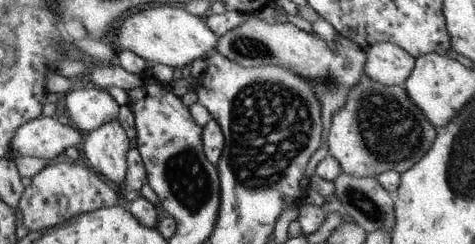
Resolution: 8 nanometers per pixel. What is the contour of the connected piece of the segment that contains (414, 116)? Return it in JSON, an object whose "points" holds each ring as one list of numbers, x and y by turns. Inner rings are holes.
{"points":[[360,74,358,81,348,88,346,101,331,117,327,135,327,153,340,166,342,172,356,177,375,177,386,170,394,170,401,174,410,169,428,151,435,140,436,128,426,116,412,103,404,88,397,85,384,85]]}

